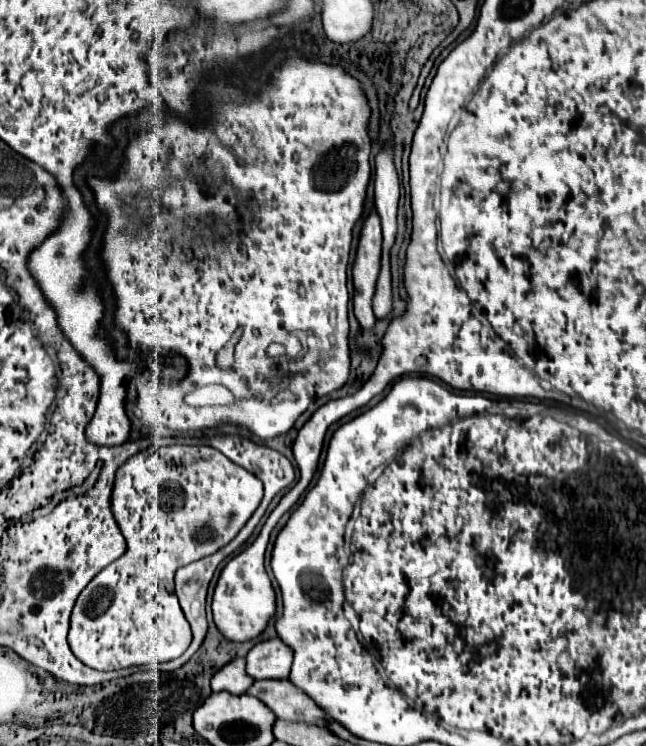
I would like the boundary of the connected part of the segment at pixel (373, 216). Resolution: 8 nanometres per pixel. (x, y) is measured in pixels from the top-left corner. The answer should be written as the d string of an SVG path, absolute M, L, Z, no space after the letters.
M372 210L362 224L358 250L352 266L352 282L354 282L352 310L360 326L366 330L372 328L376 322L376 316L372 312L372 296L380 272L380 248L382 248L380 218L376 210Z

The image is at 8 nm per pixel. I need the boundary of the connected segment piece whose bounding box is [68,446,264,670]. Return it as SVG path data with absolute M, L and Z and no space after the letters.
M150 446L128 458L116 472L110 496L110 508L126 540L126 552L80 592L68 634L74 656L94 670L154 666L182 656L192 642L192 632L174 594L176 570L226 546L250 520L262 496L262 482L212 446Z

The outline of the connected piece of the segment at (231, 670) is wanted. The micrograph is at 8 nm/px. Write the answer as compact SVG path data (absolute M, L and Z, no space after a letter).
M234 658L222 670L218 670L212 678L214 692L230 692L230 694L246 694L246 690L254 684L254 678L246 674L246 658Z

